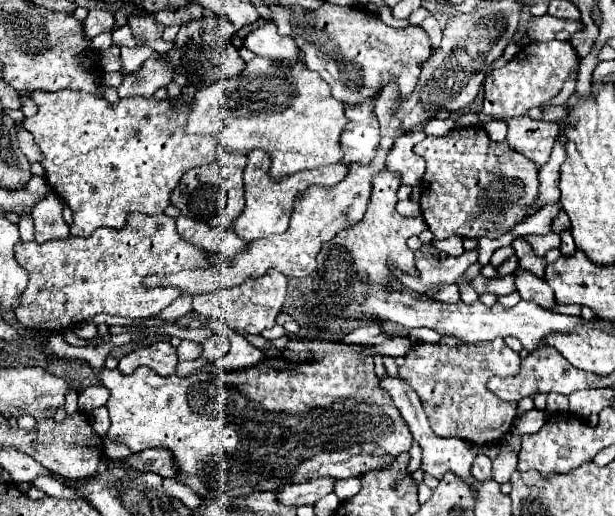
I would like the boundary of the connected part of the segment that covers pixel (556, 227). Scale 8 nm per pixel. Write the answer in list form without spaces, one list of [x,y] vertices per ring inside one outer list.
[[[559,211],[557,217],[555,217],[553,223],[551,223],[551,231],[553,231],[553,233],[561,233],[561,231],[565,231],[565,229],[569,229],[569,227],[571,227],[571,223],[569,223],[567,213],[565,213],[565,211]]]

